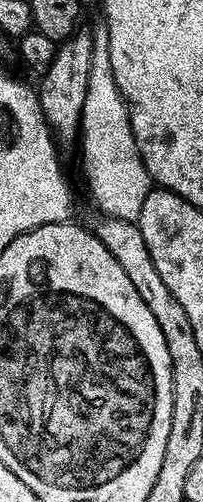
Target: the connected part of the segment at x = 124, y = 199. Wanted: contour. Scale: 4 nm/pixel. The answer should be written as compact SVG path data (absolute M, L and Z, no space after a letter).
M98 19L90 27L93 37L92 73L88 81L88 97L82 110L80 144L82 143L82 171L86 174L86 183L90 186L90 195L94 203L111 219L137 220L140 205L144 197L152 190L150 174L138 156L138 146L132 133L130 112L126 109L126 100L112 77L112 61L108 49L107 23Z

